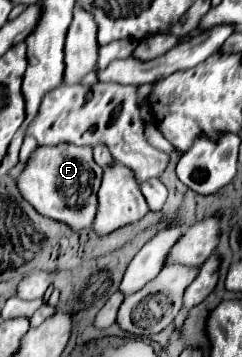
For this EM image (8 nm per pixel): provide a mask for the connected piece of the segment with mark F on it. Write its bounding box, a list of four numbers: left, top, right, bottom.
[18,145,102,233]

